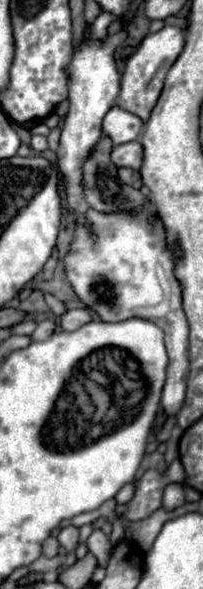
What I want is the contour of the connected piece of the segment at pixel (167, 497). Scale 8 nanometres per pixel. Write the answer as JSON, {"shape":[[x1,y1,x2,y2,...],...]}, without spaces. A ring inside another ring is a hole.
{"shape":[[179,483,167,485,165,491,163,491,163,509,165,509,165,511,173,511,173,509,181,507,183,503,185,503,183,485,179,485]]}

